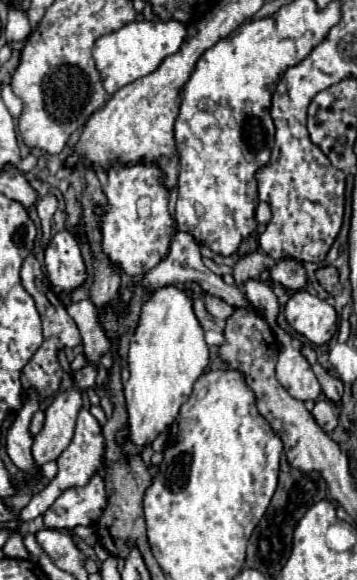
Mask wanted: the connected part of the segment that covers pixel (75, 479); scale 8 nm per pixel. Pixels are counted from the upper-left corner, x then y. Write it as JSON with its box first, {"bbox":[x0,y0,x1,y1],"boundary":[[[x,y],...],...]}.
{"bbox":[19,408,105,522],"boundary":[[[81,408],[79,418],[77,418],[77,426],[75,426],[75,436],[73,436],[71,444],[57,458],[57,476],[45,486],[45,490],[41,490],[39,494],[33,496],[33,500],[29,502],[29,506],[25,506],[21,510],[19,520],[21,522],[29,522],[29,520],[45,514],[49,510],[49,506],[59,498],[59,494],[63,490],[67,490],[71,486],[85,486],[89,482],[89,478],[99,470],[101,458],[103,458],[103,450],[105,450],[105,444],[103,444],[103,434],[101,434],[99,422],[95,420],[95,416],[89,410]]]}

